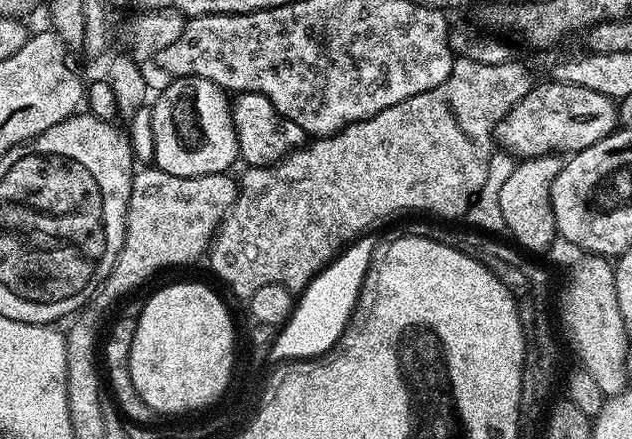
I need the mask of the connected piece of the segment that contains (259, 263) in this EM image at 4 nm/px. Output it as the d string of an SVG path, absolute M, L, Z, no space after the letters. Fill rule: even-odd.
M462 57L456 58L453 69L441 85L429 89L425 93L417 93L417 97L409 97L397 105L389 105L389 109L381 109L368 119L362 119L356 123L351 123L348 127L343 127L337 133L315 137L306 145L297 147L295 150L279 160L272 163L270 167L247 167L244 170L243 180L238 180L237 186L239 196L235 198L235 204L231 206L231 211L224 217L219 225L219 230L215 232L209 248L209 260L211 267L215 270L215 275L232 291L235 295L248 297L257 292L263 285L281 285L292 293L302 293L310 285L315 276L323 270L327 264L348 244L358 239L364 233L370 232L370 227L374 223L379 223L382 219L387 219L390 215L399 215L402 211L415 211L411 213L423 213L428 211L428 216L438 217L443 221L455 221L458 217L466 216L467 208L471 206L473 200L481 193L481 185L485 185L485 177L489 173L489 161L493 154L493 140L497 125L529 93L533 86L533 79L527 76L527 71L516 61L508 61L501 65L481 65L472 59Z

